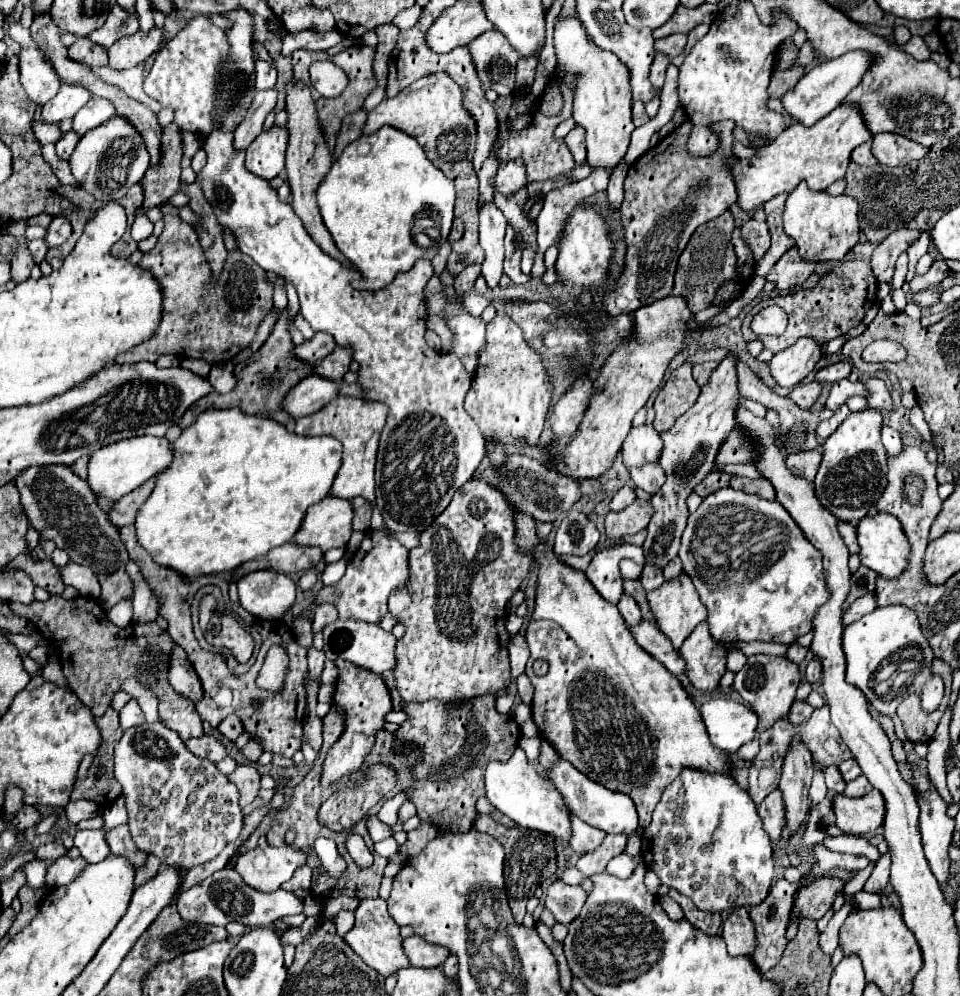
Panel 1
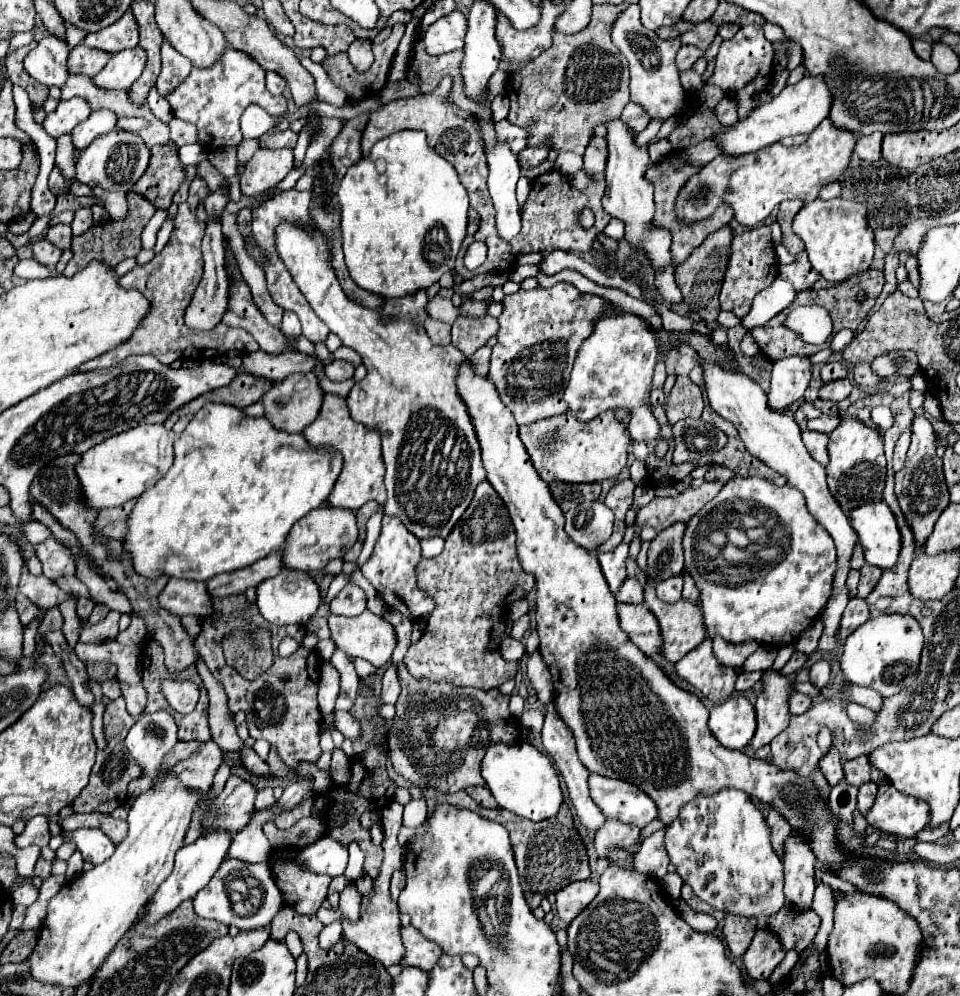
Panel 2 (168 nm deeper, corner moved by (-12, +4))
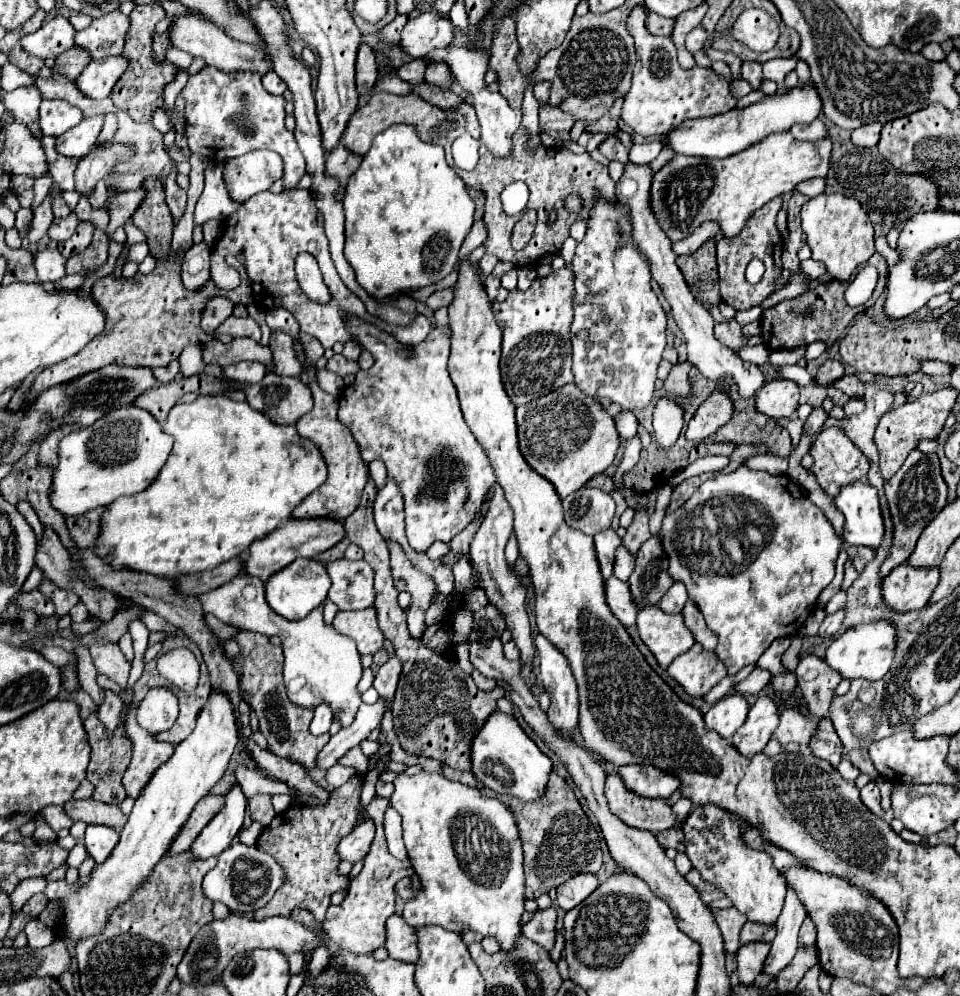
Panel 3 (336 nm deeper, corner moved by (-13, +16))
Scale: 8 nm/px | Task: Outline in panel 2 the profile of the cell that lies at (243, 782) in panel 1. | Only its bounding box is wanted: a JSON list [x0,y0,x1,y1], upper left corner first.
[216,776,258,832]

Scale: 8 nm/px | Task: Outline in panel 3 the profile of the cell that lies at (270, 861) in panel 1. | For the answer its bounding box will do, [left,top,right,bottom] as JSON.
[339,818,375,862]

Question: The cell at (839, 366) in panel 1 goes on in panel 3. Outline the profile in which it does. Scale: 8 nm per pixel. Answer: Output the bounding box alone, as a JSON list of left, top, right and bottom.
[815,360,845,386]

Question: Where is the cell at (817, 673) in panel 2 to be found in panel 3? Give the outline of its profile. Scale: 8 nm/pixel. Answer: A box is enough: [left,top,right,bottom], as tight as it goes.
[797,654,843,716]

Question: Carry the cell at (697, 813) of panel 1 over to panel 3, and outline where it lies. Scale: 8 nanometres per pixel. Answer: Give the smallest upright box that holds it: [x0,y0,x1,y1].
[683,804,785,926]

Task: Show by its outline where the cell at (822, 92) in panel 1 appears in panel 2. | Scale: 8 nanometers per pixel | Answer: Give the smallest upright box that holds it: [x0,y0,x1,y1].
[714,76,834,156]

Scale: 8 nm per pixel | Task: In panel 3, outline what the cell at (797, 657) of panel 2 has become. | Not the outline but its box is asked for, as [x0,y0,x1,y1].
[733,668,771,694]

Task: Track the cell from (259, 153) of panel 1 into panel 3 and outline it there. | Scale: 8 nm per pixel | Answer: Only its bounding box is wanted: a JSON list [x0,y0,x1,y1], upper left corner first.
[223,150,283,202]

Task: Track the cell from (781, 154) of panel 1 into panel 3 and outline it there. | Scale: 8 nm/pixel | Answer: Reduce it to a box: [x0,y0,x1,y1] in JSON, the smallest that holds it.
[651,132,829,244]

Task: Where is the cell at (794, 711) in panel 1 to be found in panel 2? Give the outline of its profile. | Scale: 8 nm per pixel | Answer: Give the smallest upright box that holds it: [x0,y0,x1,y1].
[790,692,812,714]

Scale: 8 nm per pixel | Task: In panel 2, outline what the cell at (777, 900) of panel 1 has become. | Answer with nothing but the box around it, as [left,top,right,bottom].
[744,926,786,980]

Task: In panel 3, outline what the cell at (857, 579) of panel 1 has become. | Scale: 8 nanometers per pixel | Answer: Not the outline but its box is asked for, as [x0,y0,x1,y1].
[845,546,875,572]

